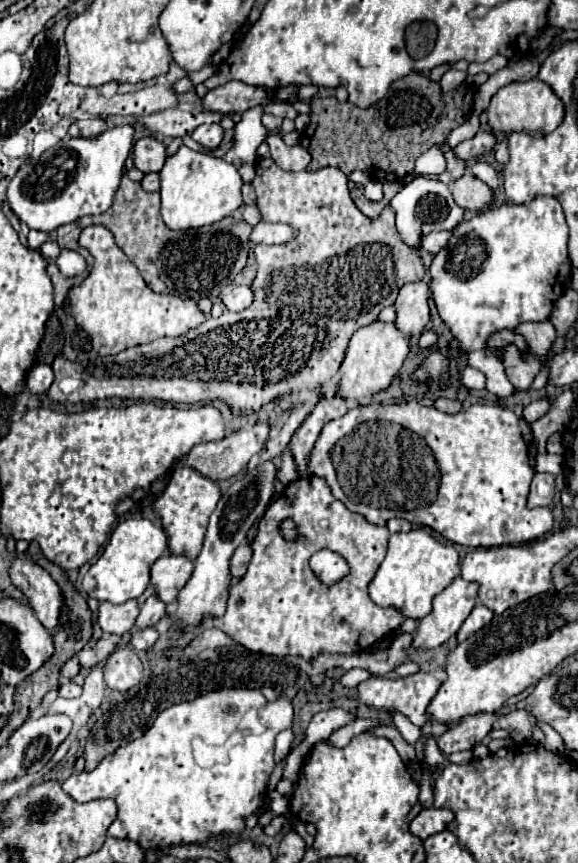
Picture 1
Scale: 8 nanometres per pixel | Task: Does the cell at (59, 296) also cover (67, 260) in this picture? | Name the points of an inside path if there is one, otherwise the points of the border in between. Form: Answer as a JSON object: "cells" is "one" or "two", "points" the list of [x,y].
{"cells":"two","points":[[57,267],[60,270],[60,273],[62,273],[62,275],[65,275],[66,277],[73,277],[83,273]]}

